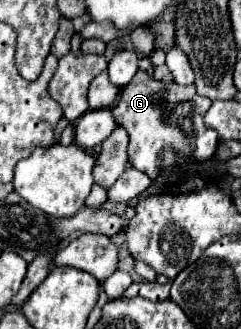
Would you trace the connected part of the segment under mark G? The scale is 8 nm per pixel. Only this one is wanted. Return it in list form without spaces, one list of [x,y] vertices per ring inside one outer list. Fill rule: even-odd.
[[[138,71],[134,75],[134,79],[126,87],[120,89],[118,101],[112,107],[114,121],[120,127],[124,127],[128,131],[128,137],[130,137],[130,143],[128,143],[130,165],[136,167],[138,171],[146,173],[148,177],[156,179],[160,175],[160,153],[166,147],[172,147],[186,161],[210,159],[216,153],[216,147],[218,147],[218,133],[208,129],[202,121],[202,117],[204,117],[204,113],[208,111],[210,105],[212,105],[210,99],[198,97],[194,85],[188,85],[188,87],[180,87],[176,83],[166,85],[166,83],[156,81],[148,73]],[[180,101],[190,101],[192,103],[192,127],[190,127],[190,131],[184,131],[176,125],[168,125],[162,119],[168,113],[168,109],[172,109],[172,105],[176,105]]]

